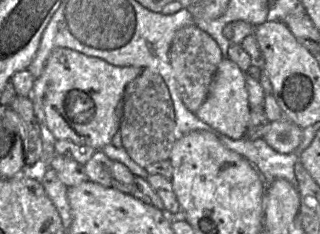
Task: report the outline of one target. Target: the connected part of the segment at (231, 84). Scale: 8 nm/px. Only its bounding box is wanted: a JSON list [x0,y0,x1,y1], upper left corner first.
[195,59,250,140]

